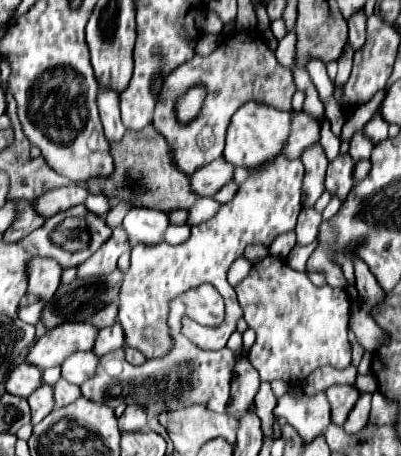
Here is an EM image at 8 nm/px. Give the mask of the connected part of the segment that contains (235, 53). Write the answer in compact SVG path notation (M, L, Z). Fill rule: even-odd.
M256 30L254 32L232 32L224 36L222 44L210 56L206 58L194 56L192 60L184 62L180 68L176 68L168 76L166 88L162 90L162 100L156 104L152 124L156 132L166 138L172 164L180 172L190 174L222 156L226 128L230 124L230 118L242 104L256 100L276 110L290 112L294 92L296 92L296 84L294 84L294 76L290 68L284 68L278 64L274 52L266 46L260 32ZM196 82L206 84L208 96L206 96L206 102L204 102L204 108L198 120L194 120L194 124L182 126L174 120L174 100L186 90L186 86L196 84Z

